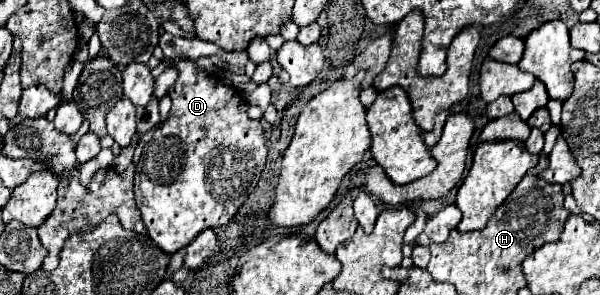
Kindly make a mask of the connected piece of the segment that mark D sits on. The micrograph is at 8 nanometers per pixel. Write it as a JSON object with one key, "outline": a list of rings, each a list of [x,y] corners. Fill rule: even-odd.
{"outline":[[[186,58],[174,60],[174,66],[178,68],[178,80],[168,90],[172,110],[164,126],[160,126],[152,140],[144,146],[134,176],[134,198],[148,236],[170,254],[188,246],[198,232],[226,226],[248,198],[250,188],[254,190],[258,184],[266,162],[264,130],[258,120],[248,118],[246,100],[238,94],[238,90],[226,86],[218,76],[198,72]]]}

